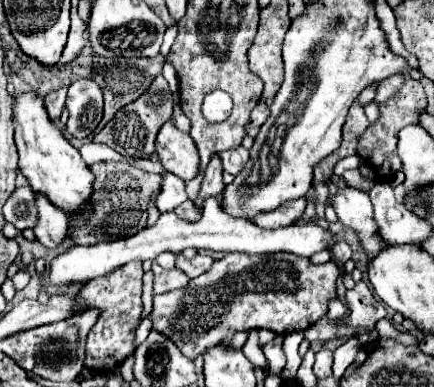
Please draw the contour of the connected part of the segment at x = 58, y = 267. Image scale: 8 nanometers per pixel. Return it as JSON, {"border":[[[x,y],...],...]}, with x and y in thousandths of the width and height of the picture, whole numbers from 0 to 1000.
{"border":[[[475,514],[470,525],[470,550],[461,571],[424,571],[410,566],[401,545],[392,550],[373,550],[369,566],[355,576],[355,587],[327,592],[304,612],[290,618],[272,618],[258,628],[226,628],[226,633],[207,633],[207,638],[189,638],[175,633],[152,654],[138,654],[120,685],[115,685],[115,721],[120,731],[134,736],[157,736],[171,726],[207,726],[217,716],[235,716],[300,674],[355,674],[373,649],[396,649],[396,654],[419,654],[429,638],[447,638],[447,643],[488,643],[488,649],[512,649],[512,654],[535,654],[535,649],[553,649],[553,654],[576,654],[576,659],[608,659],[608,654],[641,654],[641,649],[664,649],[677,659],[696,659],[696,664],[714,664],[742,643],[756,643],[765,607],[724,581],[724,576],[687,576],[687,581],[668,581],[668,587],[650,587],[650,592],[604,592],[585,576],[571,576],[567,566],[544,566],[530,561],[525,550],[516,550],[507,540],[507,530],[498,525],[498,514]]]}

